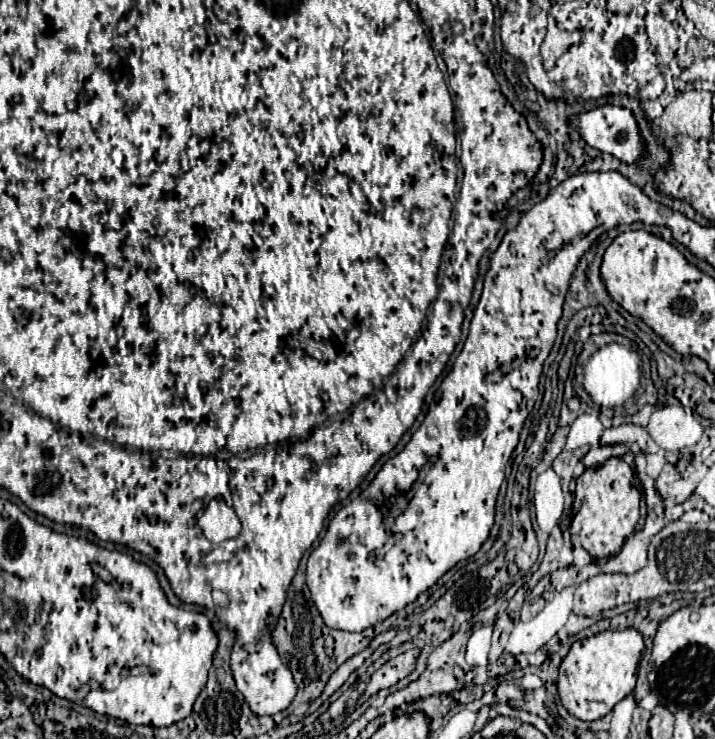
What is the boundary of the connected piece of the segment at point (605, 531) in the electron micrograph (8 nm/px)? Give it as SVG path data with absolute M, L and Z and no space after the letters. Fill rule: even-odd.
M609 458L601 466L587 468L585 474L577 478L573 520L569 528L573 546L585 548L595 560L615 556L635 532L639 522L639 502L641 494L633 484L633 468L623 458Z

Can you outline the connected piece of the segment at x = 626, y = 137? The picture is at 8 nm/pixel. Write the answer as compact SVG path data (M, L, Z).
M603 104L593 110L587 110L583 114L577 114L571 120L571 126L579 132L579 136L591 146L597 148L605 154L611 154L619 158L625 164L637 164L643 156L647 156L647 146L639 134L637 120L629 108L623 106L613 106L613 104Z

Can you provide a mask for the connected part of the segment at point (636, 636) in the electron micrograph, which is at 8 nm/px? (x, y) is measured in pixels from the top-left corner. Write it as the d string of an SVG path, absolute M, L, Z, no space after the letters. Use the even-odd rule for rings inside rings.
M625 628L623 632L607 630L575 642L561 662L557 680L559 698L565 710L583 722L593 722L609 714L617 702L633 694L643 650L643 636L635 628Z

